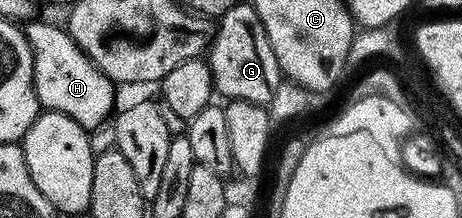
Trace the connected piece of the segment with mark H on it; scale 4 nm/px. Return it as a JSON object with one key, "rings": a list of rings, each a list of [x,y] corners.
{"rings":[[[34,18],[24,25],[23,31],[33,51],[33,89],[37,103],[50,112],[62,112],[86,130],[94,130],[113,112],[115,84],[93,64],[64,27],[56,28],[42,18]]]}

